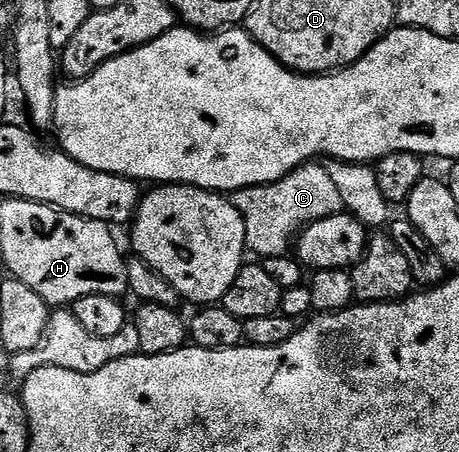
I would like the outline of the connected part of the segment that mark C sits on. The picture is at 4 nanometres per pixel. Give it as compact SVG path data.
M320 162L303 164L273 184L233 192L230 199L244 219L247 251L257 252L260 258L289 255L294 241L308 225L334 216L344 207L342 197L338 195L338 186L334 186L327 167Z

